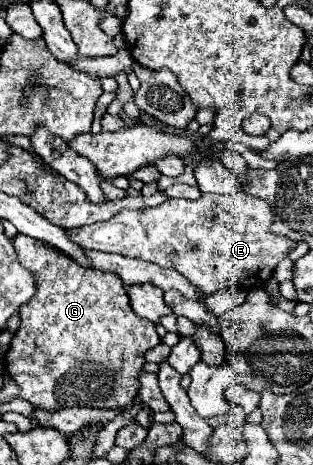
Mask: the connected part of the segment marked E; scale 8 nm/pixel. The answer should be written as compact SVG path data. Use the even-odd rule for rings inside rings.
M244 191L232 195L202 195L200 199L168 199L158 207L150 209L124 209L108 221L100 221L94 225L84 225L78 229L68 229L68 237L84 249L96 249L106 253L120 253L126 257L138 257L144 261L158 263L160 267L176 269L182 273L194 287L198 287L200 295L210 295L218 289L252 289L262 287L274 273L274 267L280 259L288 255L296 243L286 235L272 235L272 209L264 199L256 199Z

